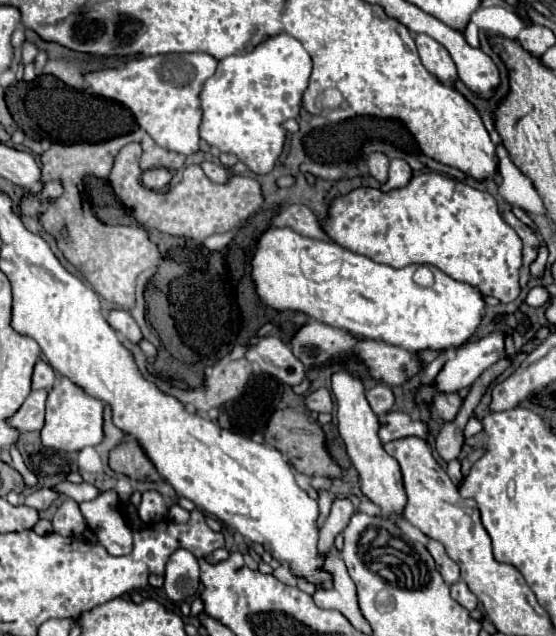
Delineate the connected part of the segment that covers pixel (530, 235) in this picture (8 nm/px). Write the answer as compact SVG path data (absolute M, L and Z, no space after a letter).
M505 211L505 213L503 213L503 221L505 221L507 225L511 225L511 227L517 231L517 235L521 237L521 241L523 241L523 265L521 265L519 277L521 277L521 287L525 287L527 281L529 281L529 265L531 265L531 261L537 257L539 239L537 239L535 233L533 233L527 225L523 225L511 211Z

